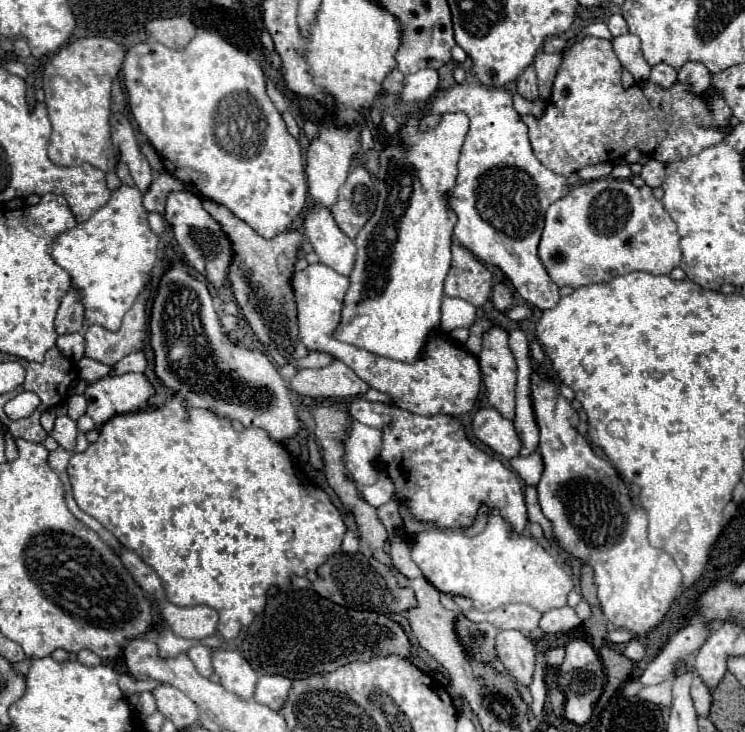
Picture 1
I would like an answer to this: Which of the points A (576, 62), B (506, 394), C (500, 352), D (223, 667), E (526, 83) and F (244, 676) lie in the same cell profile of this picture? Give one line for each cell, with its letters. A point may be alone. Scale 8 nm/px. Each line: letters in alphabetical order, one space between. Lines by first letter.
A
B C
D F
E

